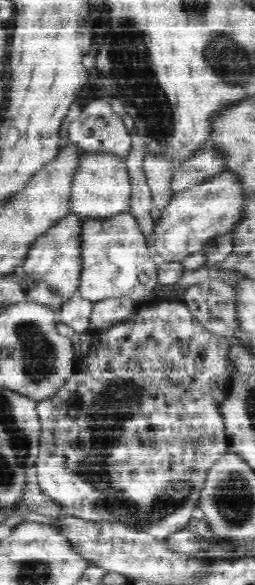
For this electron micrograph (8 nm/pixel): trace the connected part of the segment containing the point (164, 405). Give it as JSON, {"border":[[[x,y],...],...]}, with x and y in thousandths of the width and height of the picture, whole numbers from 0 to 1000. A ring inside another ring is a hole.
{"border":[[[702,511],[643,513],[608,523],[573,523],[490,549],[475,549],[416,562],[365,569],[365,591],[357,605],[337,617],[349,622],[341,638],[294,636],[278,646],[255,653],[231,670],[200,680],[153,685],[161,697],[161,721],[176,725],[169,745],[161,745],[161,779],[145,790],[145,810],[161,834],[216,851],[216,858],[247,862],[263,879],[294,879],[333,889],[373,889],[373,892],[482,892],[529,903],[576,903],[592,913],[608,913],[624,923],[671,916],[678,909],[710,906],[765,875],[765,865],[788,851],[788,841],[804,834],[812,807],[820,800],[867,783],[867,776],[890,773],[898,766],[890,749],[890,732],[882,732],[882,711],[867,704],[867,691],[890,680],[886,668],[906,660],[902,643],[890,639],[886,602],[894,597],[894,578],[827,568],[788,547],[757,540],[749,528],[725,516]],[[561,858],[592,858],[600,865],[561,865]]]}

